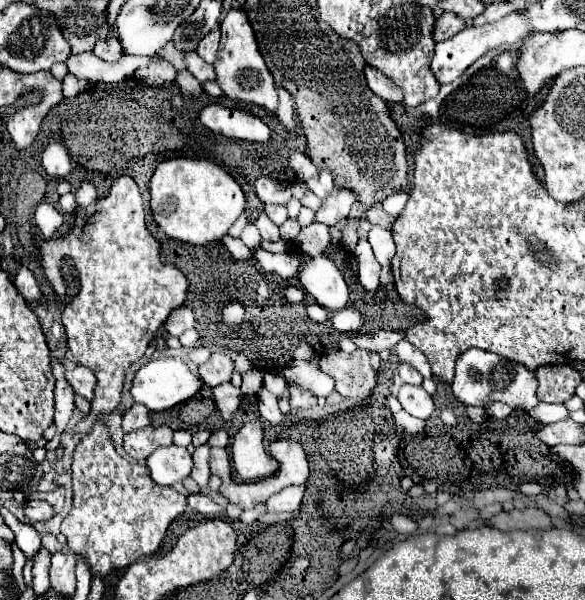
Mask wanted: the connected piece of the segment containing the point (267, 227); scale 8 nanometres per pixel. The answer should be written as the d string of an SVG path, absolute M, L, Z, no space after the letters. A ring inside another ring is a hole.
M261 213L261 215L257 217L255 227L259 229L259 233L261 233L261 237L263 237L265 241L277 241L277 239L279 239L279 227L277 227L265 213Z

